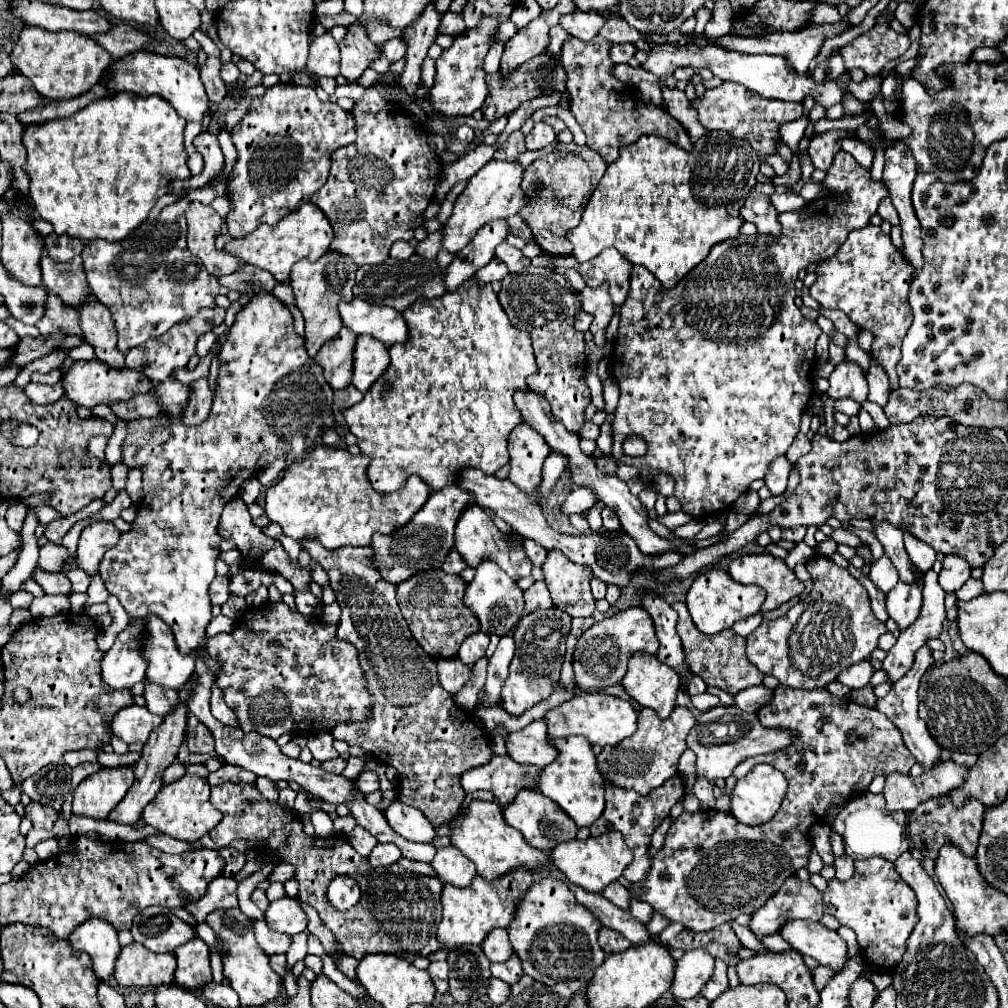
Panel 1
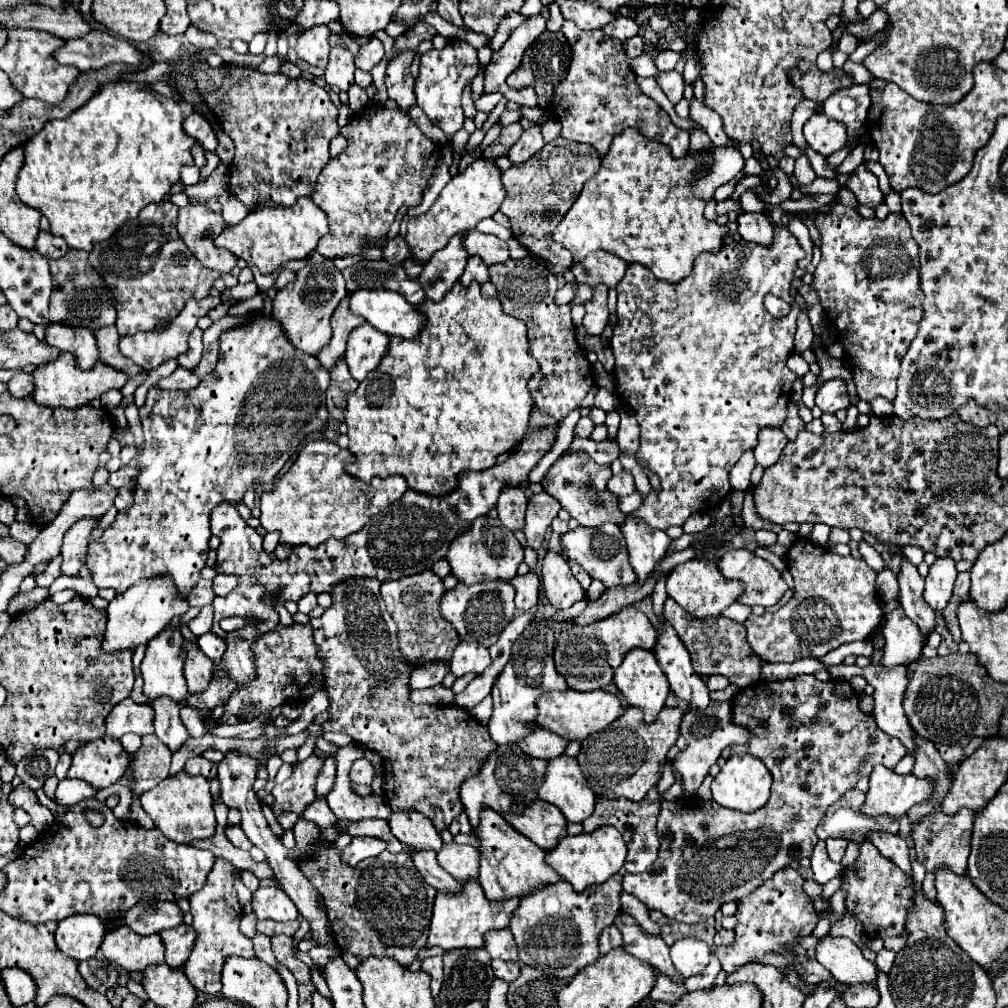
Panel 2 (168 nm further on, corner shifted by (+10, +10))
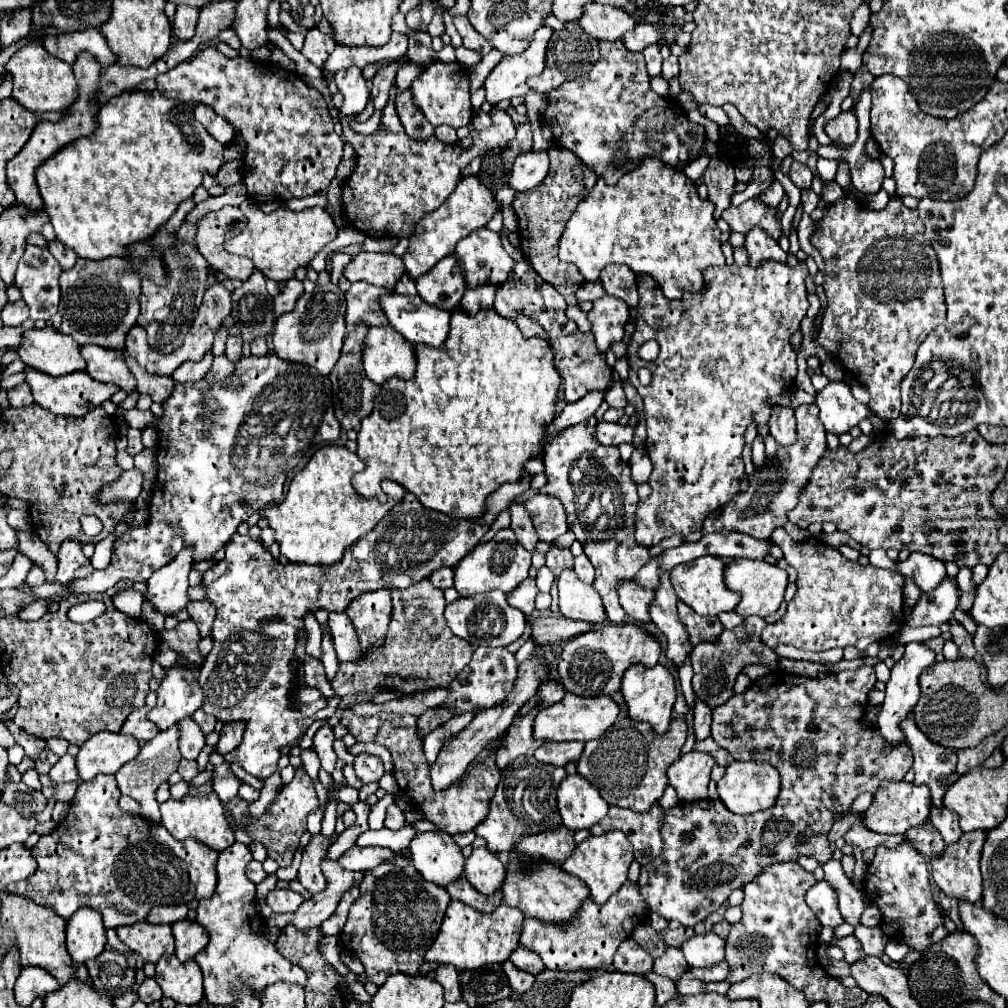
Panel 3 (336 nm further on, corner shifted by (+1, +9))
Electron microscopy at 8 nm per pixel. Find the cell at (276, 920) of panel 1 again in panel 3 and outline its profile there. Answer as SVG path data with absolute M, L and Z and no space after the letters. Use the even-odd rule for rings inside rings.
M276 888L276 890L272 890L266 896L266 904L274 912L296 912L300 908L302 900L304 900L304 896L298 894L298 892L294 892L294 890L290 890L290 888L284 888L284 890Z

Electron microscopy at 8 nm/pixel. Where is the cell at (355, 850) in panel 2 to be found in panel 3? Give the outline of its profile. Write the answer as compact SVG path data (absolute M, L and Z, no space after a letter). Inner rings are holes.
M352 846L350 850L346 850L338 858L338 864L344 870L370 870L370 868L376 868L378 864L382 864L386 860L386 856L390 856L388 848L378 848L378 846L358 848L358 846Z

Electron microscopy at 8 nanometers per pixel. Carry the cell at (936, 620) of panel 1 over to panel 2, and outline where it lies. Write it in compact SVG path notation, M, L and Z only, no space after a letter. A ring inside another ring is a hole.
M871 663L865 669L857 667L857 675L865 677L867 683L875 689L873 699L875 699L875 709L873 717L877 725L889 733L901 739L901 743L907 747L907 751L913 755L913 729L903 713L903 693L907 687L907 667L905 665L895 665L895 667L885 667L881 663Z

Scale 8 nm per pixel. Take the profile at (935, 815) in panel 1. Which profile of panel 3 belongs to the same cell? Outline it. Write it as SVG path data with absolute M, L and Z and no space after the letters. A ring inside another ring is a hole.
M968 832L968 834L962 834L962 838L956 844L946 846L942 858L930 860L934 882L946 896L966 900L972 904L982 900L982 876L980 876L982 844L984 844L984 832Z

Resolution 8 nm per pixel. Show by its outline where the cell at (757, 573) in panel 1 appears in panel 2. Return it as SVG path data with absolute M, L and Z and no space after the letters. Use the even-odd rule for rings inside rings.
M729 549L717 565L725 577L739 579L745 585L745 593L737 599L743 605L771 607L789 589L781 573L749 549Z

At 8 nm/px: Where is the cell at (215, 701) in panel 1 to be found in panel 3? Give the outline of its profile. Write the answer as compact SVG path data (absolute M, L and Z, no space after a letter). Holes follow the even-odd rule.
M192 618L184 620L184 622L178 622L178 626L172 630L161 631L166 644L176 650L176 652L184 652L188 656L190 662L196 662L196 664L202 664L202 656L196 652L196 646L200 642L200 636L198 636L198 628L196 628L196 622Z

